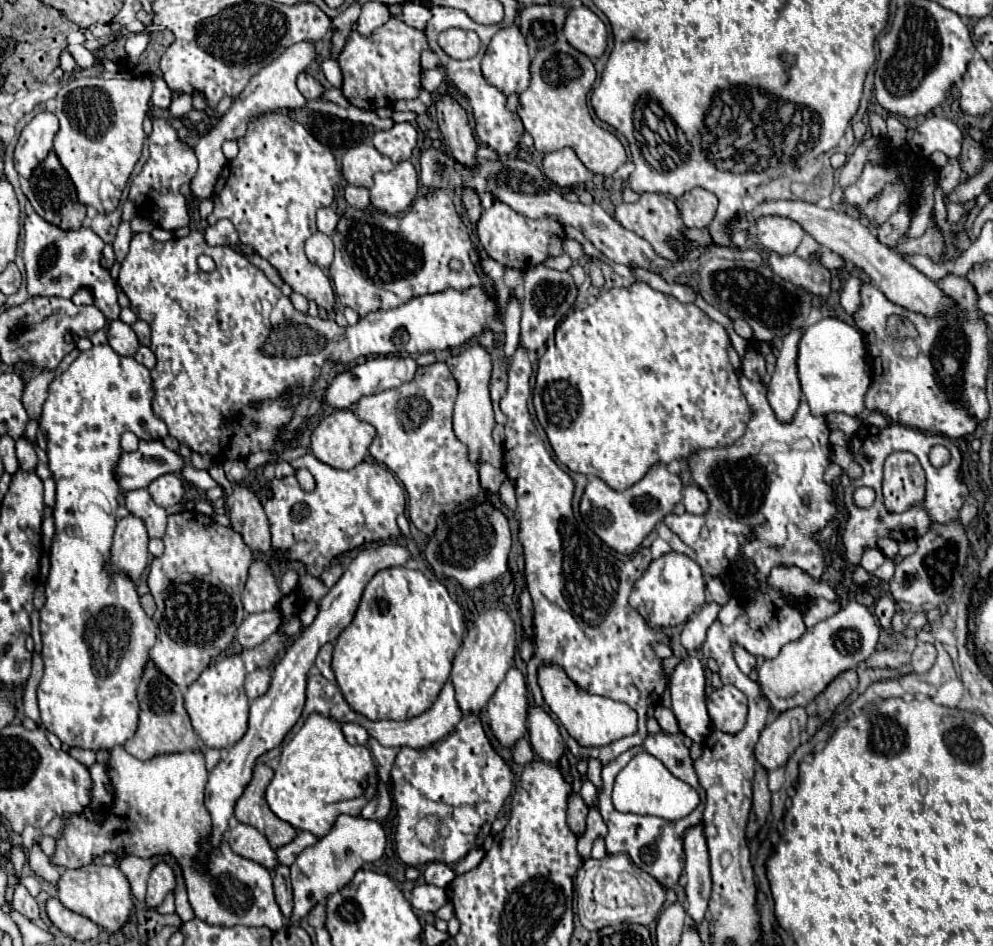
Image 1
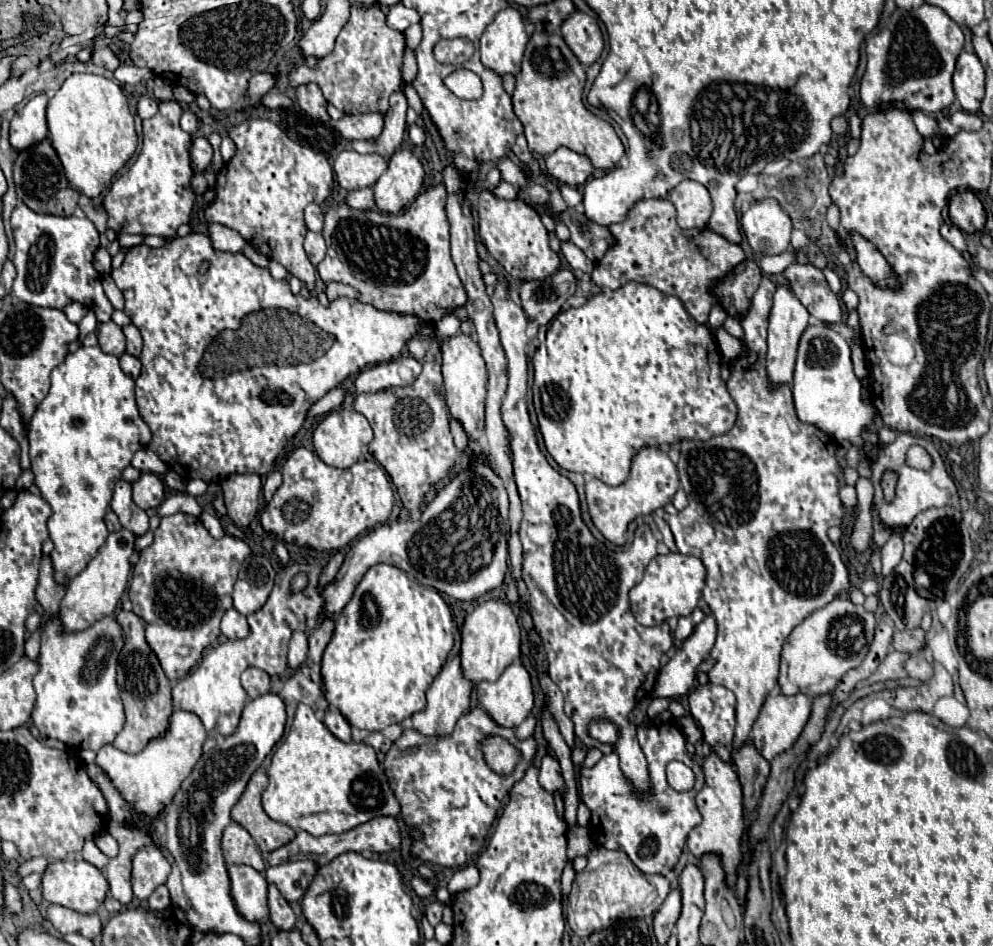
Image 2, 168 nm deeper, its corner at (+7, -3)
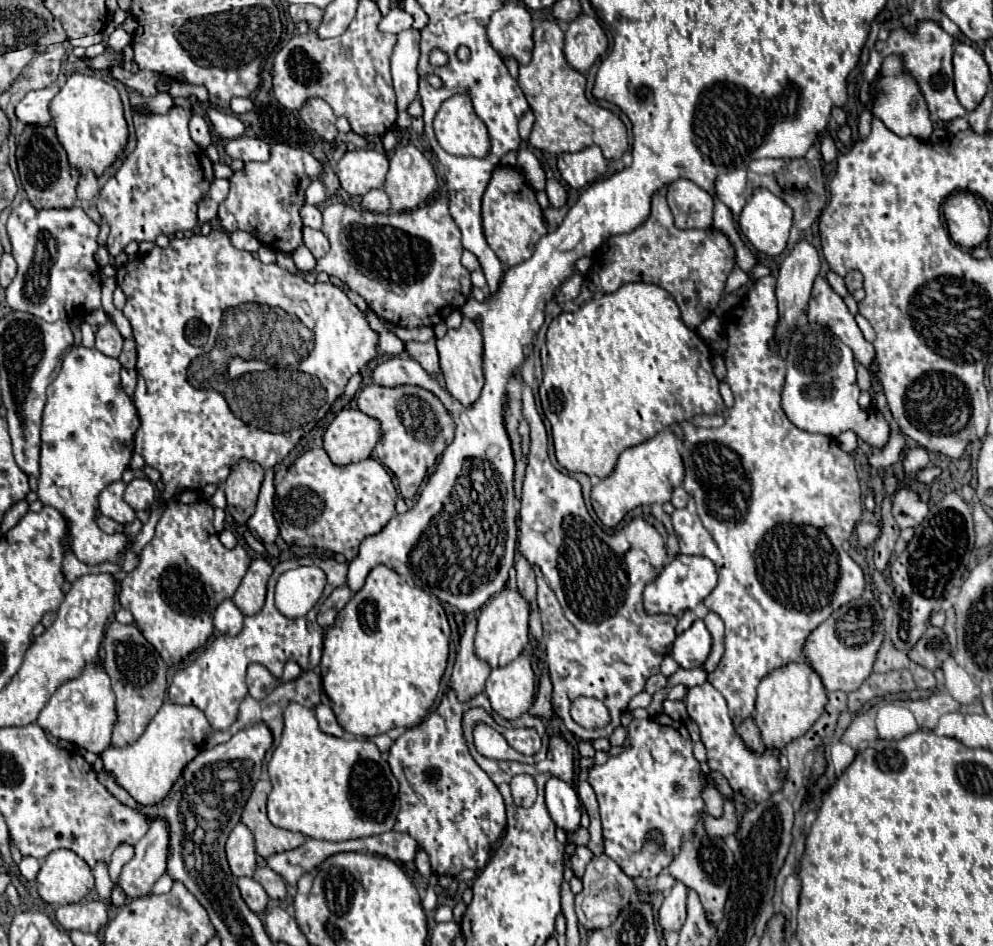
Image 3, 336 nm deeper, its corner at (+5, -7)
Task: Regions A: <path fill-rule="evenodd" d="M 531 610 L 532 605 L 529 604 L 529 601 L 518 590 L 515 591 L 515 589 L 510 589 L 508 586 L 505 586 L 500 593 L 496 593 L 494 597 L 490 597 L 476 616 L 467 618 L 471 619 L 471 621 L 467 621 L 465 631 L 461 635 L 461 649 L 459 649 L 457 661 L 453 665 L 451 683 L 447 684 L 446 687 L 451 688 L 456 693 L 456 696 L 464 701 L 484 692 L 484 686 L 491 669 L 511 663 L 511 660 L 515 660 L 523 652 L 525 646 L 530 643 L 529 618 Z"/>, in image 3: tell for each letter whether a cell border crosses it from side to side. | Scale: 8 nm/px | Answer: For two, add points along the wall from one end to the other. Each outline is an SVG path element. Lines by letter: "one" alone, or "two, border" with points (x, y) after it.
A: two, border (476, 615), (474, 650), (491, 668)

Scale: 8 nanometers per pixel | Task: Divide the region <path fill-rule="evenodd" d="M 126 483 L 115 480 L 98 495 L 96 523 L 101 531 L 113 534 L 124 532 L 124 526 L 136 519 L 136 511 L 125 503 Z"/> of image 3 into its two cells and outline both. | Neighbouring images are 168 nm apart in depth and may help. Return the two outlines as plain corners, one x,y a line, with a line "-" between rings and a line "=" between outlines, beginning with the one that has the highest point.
115,480
114,483
103,488
98,495
98,514
105,515
123,526
136,519
136,511
125,503
125,488
126,483
122,480
=
97,514
96,515
96,523
101,531
113,534
113,533
122,533
124,532
124,526
121,523
117,523
113,519
105,517
105,515

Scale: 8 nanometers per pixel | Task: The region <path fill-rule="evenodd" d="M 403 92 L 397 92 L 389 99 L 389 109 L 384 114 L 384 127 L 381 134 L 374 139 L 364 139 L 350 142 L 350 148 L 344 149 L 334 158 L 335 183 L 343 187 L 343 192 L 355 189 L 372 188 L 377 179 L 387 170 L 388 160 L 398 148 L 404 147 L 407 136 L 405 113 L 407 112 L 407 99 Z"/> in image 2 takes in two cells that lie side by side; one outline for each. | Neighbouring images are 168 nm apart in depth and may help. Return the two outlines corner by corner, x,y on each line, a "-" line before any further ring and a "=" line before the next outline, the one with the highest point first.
397,92
389,99
389,109
384,114
384,127
381,134
374,139
364,139
350,142
350,148
361,154
377,154
389,160
398,148
404,147
407,136
405,113
407,99
403,92
=
352,148
344,149
334,158
335,183
343,187
343,192
372,188
377,179
387,170
388,160
377,154
361,154

